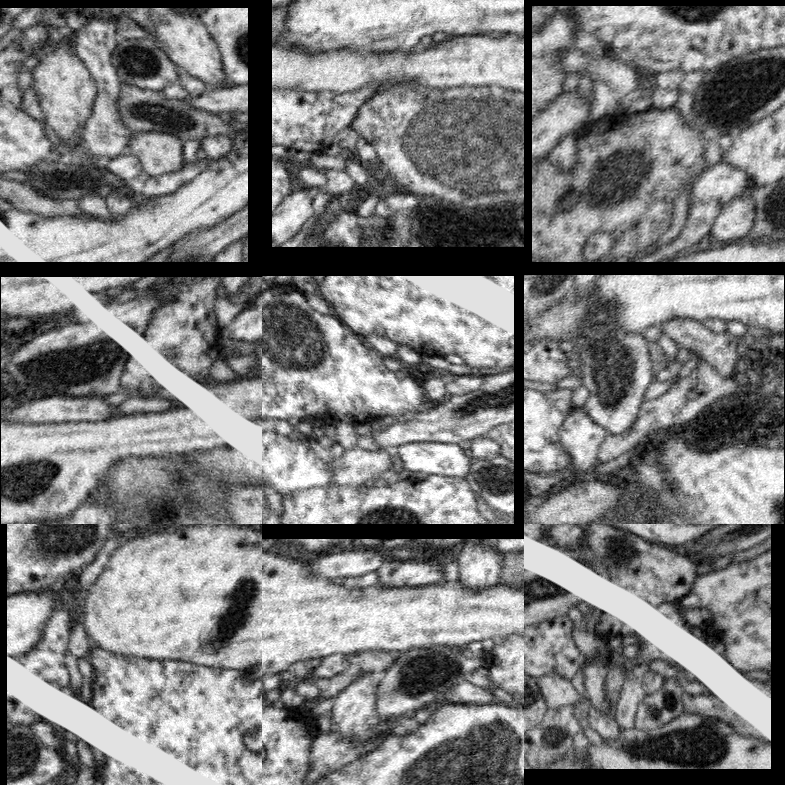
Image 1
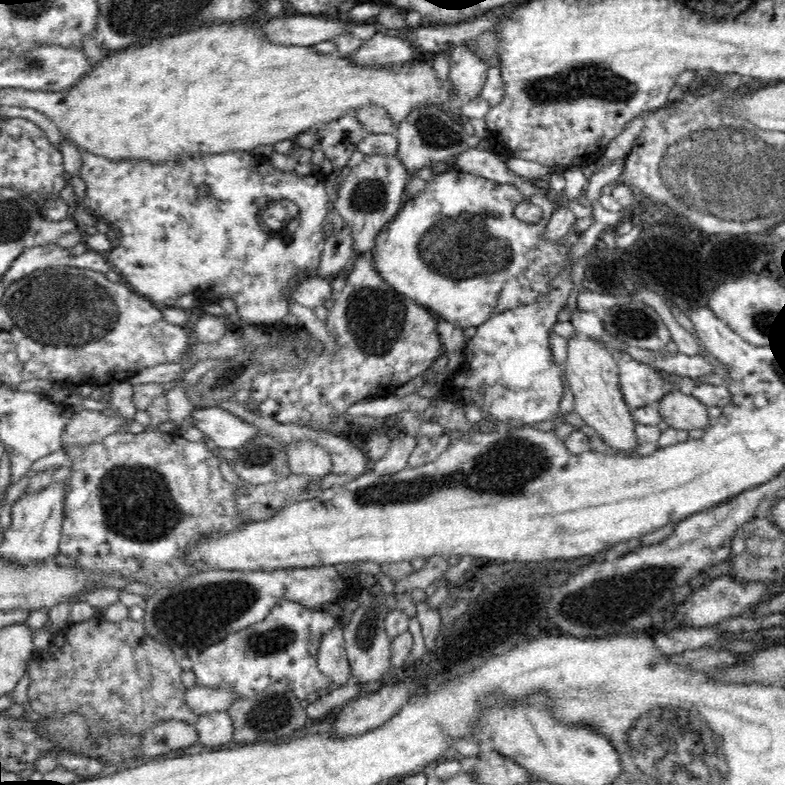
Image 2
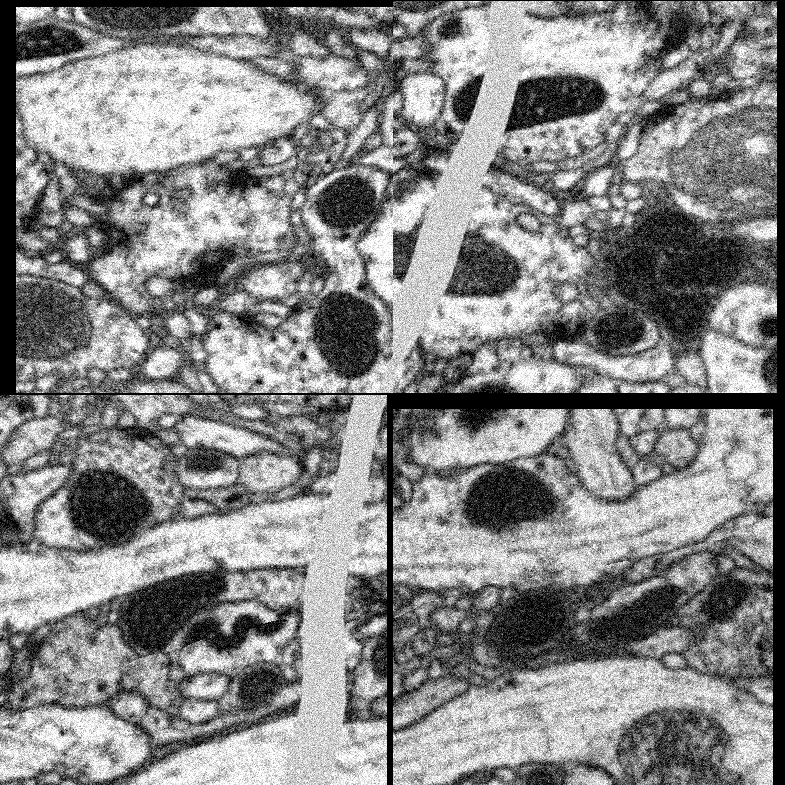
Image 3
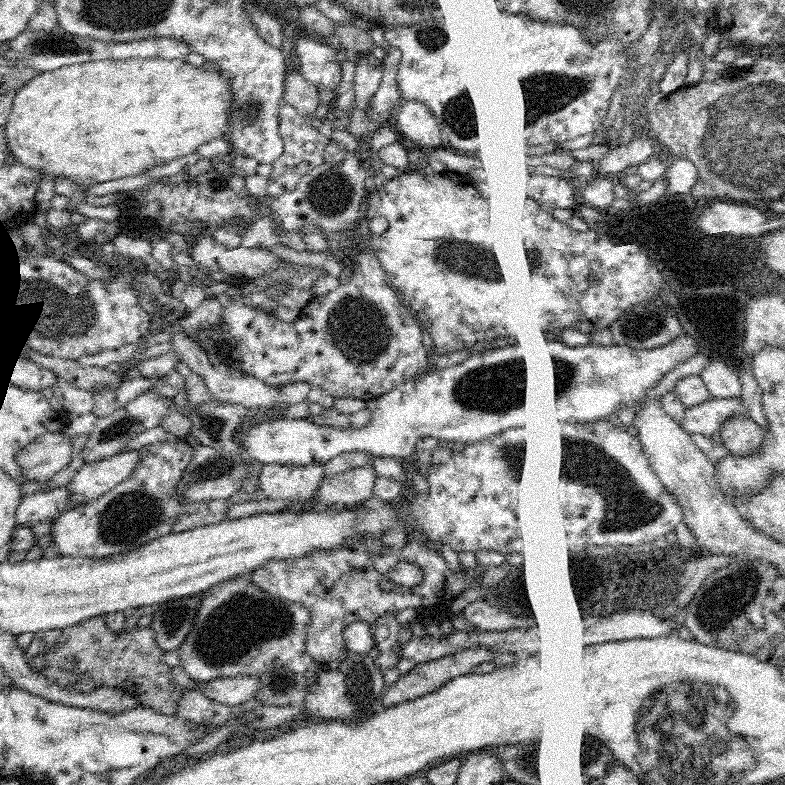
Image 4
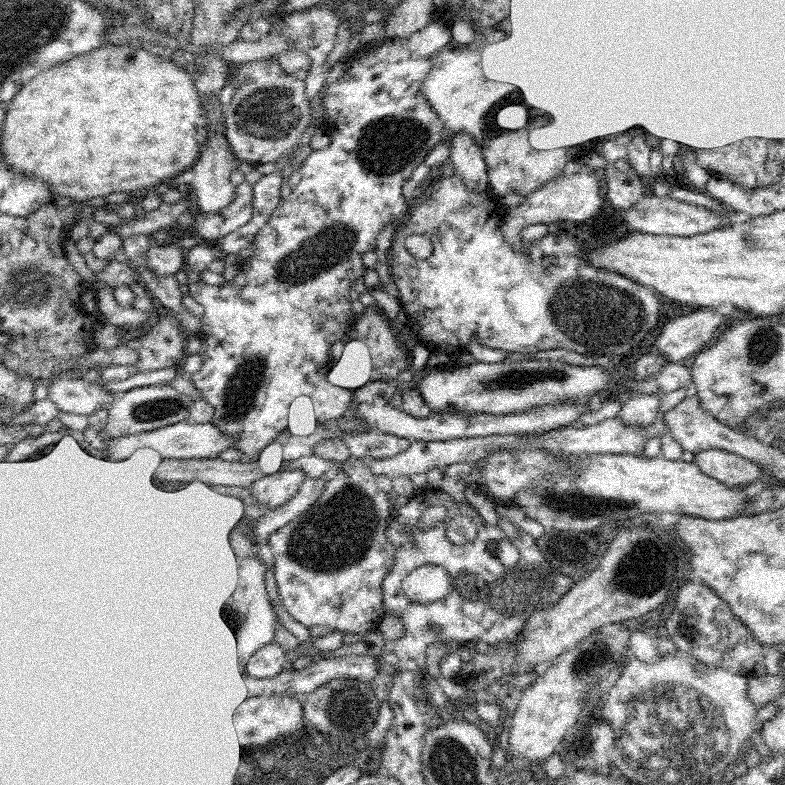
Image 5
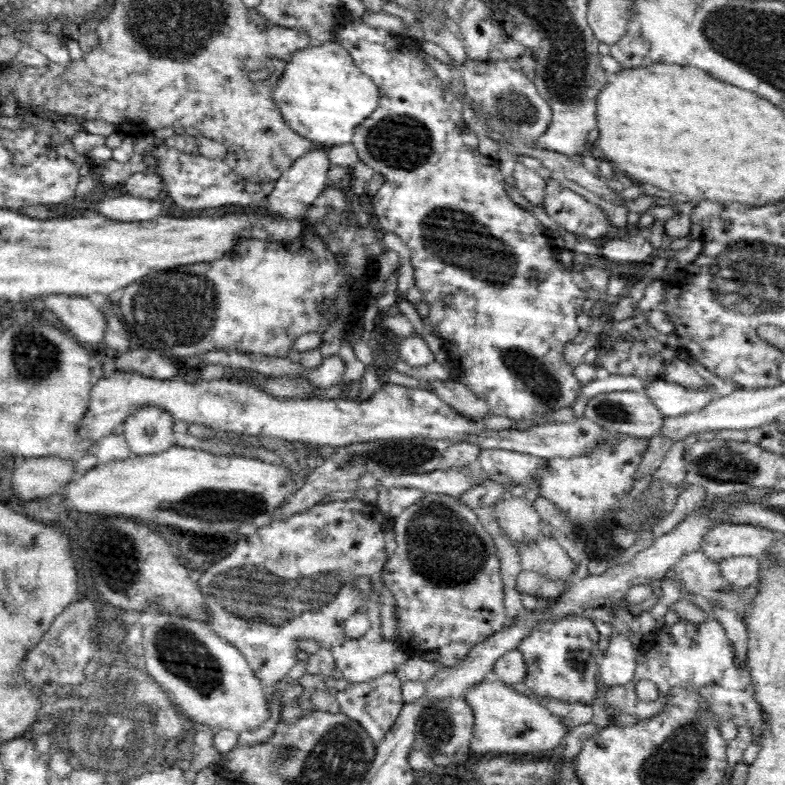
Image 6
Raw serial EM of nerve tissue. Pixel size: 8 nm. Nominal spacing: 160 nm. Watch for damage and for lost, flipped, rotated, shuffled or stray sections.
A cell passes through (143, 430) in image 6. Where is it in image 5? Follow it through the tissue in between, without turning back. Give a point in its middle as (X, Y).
(641, 412)

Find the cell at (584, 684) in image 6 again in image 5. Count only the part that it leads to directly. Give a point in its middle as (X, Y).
(240, 619)

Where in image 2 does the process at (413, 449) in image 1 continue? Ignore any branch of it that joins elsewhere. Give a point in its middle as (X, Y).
(227, 431)

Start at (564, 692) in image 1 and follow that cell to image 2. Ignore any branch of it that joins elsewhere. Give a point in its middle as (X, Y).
(305, 458)

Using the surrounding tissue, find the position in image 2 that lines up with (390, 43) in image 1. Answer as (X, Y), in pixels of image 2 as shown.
(644, 76)

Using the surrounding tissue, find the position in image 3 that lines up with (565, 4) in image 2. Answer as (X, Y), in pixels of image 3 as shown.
(554, 11)

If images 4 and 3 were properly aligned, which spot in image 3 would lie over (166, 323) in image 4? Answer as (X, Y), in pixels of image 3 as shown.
(152, 334)

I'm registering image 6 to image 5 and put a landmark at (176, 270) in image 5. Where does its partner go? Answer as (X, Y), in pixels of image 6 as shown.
(612, 266)

